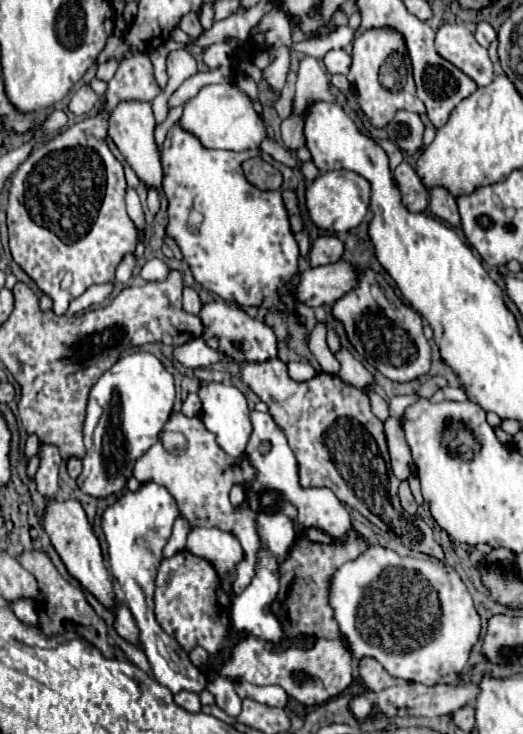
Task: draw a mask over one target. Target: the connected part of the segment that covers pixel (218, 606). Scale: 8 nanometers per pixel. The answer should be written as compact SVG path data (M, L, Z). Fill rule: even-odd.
M179 551L173 557L163 557L157 573L155 617L159 625L173 635L185 651L201 645L209 655L219 653L229 645L231 629L231 597L221 589L217 571L193 553Z

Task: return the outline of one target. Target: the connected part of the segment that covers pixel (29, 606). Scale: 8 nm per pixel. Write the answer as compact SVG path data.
M19 599L17 603L13 603L13 613L21 623L37 627L37 613L31 599Z

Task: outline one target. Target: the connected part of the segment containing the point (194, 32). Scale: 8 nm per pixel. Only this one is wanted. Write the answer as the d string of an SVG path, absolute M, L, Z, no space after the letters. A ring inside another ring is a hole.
M189 13L189 15L185 15L185 19L181 21L181 25L179 25L183 31L189 31L187 35L189 35L189 39L197 39L197 37L201 37L205 31L203 31L203 27L201 27L201 23L199 23L199 15L197 13Z

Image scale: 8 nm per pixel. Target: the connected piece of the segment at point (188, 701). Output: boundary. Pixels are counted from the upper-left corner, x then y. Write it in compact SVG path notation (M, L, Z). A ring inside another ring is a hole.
M183 689L183 691L175 693L173 697L175 697L175 703L177 703L179 707L183 707L183 709L187 709L187 711L191 711L191 713L197 713L197 711L201 711L199 693L193 693L193 691L187 691L187 689Z

